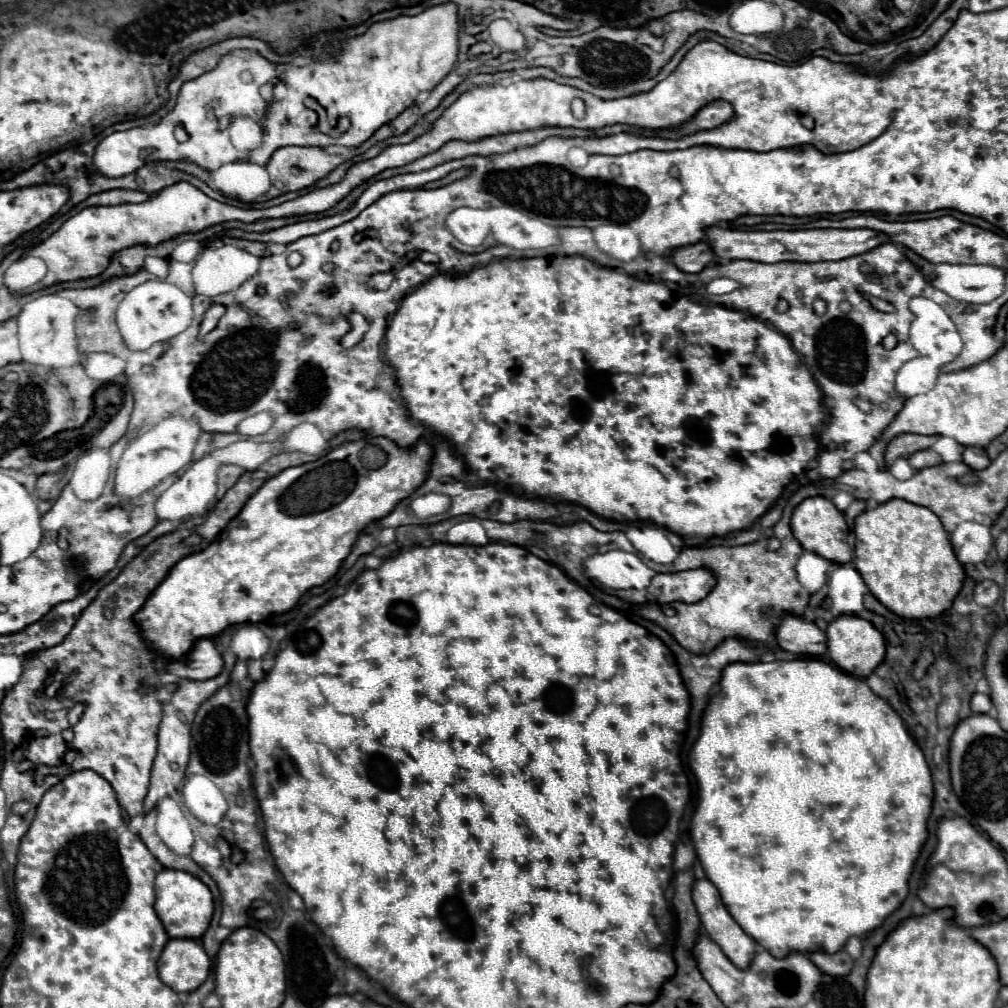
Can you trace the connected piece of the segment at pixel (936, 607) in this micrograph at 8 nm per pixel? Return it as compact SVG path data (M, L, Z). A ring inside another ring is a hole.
M889 500L855 518L855 568L871 594L903 618L937 618L951 608L963 586L963 566L957 562L941 520L925 506Z

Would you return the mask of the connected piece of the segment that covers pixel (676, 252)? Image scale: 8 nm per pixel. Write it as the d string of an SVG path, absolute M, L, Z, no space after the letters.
M697 242L671 250L671 262L681 272L701 272L707 264L713 262L713 252L707 242Z

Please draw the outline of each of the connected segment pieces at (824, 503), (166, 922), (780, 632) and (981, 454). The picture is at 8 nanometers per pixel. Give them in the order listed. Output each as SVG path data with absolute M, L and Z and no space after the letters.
M811 496L805 498L793 512L791 530L799 544L807 550L821 554L833 562L849 562L851 560L851 546L849 546L849 526L843 518L843 512L835 508L835 504L825 496Z
M163 868L155 878L155 912L171 938L201 938L213 916L213 894L193 874Z
M785 614L781 618L775 638L777 638L777 644L791 654L823 656L827 652L825 632L821 632L817 624L807 622L793 614Z
M965 448L963 452L963 462L971 468L971 470L985 470L991 460L987 458L985 450L983 448Z

